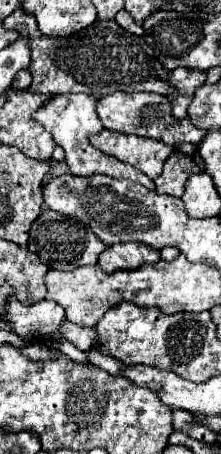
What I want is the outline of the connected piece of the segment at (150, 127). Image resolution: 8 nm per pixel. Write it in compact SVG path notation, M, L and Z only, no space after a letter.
M111 93L97 103L97 115L103 121L105 129L117 131L117 133L135 133L139 137L151 137L157 139L169 147L179 147L183 143L199 145L205 139L205 129L199 129L191 123L189 117L175 119L171 115L171 101L165 95L155 93Z

